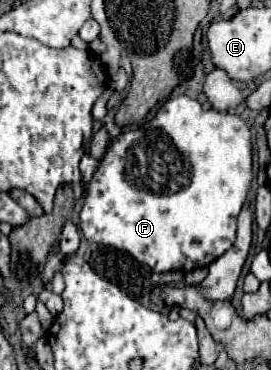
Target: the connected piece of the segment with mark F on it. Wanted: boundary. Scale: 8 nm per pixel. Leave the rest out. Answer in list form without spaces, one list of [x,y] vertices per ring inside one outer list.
[[[189,96],[171,98],[153,120],[111,140],[107,154],[89,182],[83,202],[79,224],[83,236],[99,246],[125,250],[155,272],[191,272],[207,268],[235,242],[237,216],[247,204],[253,182],[251,156],[251,132],[243,118],[213,108],[203,110],[201,104]]]

